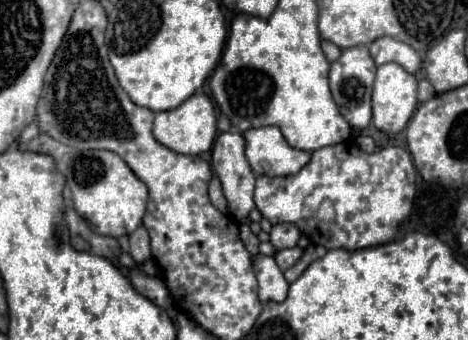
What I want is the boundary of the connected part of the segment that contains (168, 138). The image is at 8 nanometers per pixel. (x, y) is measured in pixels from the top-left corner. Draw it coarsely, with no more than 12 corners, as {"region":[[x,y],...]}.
{"region":[[191,95],[155,113],[153,135],[183,155],[207,153],[217,137],[211,99]]}

